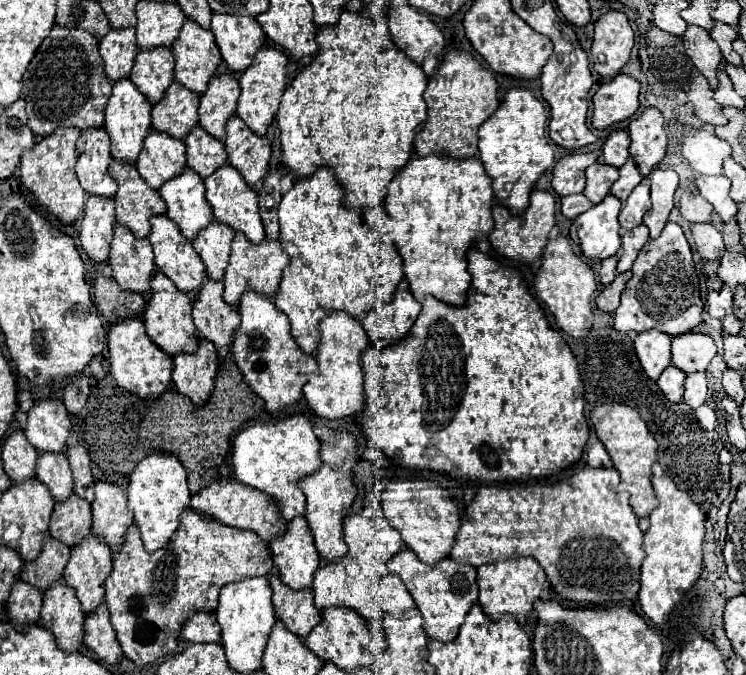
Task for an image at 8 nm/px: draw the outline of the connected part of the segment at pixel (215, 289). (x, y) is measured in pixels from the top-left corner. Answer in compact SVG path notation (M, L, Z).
M208 278L208 282L200 286L196 302L192 306L192 318L200 336L212 340L214 346L220 350L220 356L228 352L228 348L220 346L232 344L232 332L240 324L238 308L228 304L222 294L224 282Z

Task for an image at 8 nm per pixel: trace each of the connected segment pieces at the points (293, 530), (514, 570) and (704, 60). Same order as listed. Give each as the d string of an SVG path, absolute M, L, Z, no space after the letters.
M304 516L286 522L286 532L270 544L270 552L284 584L290 588L312 588L312 576L320 564L320 554Z
M532 556L496 560L494 564L484 564L482 568L478 568L478 588L480 588L478 602L492 620L500 620L502 614L510 612L516 620L522 622L532 610L532 602L540 598L544 584L546 584L546 574L542 572L542 566Z
M688 26L682 40L686 46L686 54L690 56L698 72L702 72L708 78L710 88L716 88L718 86L716 72L722 66L722 52L718 44L714 44L712 36L698 26Z

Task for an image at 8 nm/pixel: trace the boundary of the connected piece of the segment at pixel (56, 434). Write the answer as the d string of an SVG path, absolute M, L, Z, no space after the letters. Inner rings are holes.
M60 398L38 400L28 410L26 436L36 450L62 452L70 428L72 428L70 416Z

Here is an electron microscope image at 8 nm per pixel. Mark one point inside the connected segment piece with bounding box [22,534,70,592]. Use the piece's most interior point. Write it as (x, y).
(48, 567)

